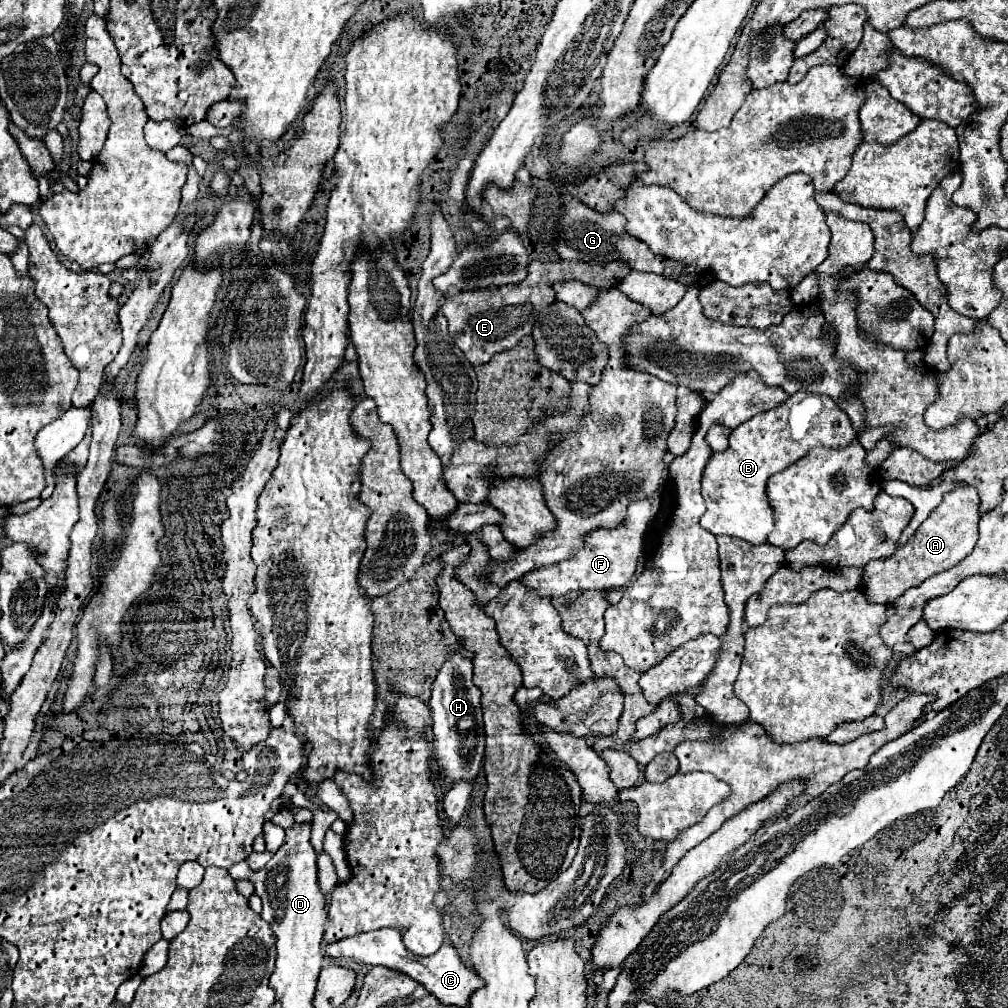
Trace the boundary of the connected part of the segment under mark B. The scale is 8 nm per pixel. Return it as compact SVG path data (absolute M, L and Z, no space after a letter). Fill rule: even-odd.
M799 391L775 409L745 421L731 431L729 447L721 453L713 453L703 469L701 495L707 511L701 517L701 527L713 535L733 535L745 539L751 545L767 543L775 525L773 511L765 495L769 477L803 459L813 447L843 449L855 441L855 437L857 431L853 429L849 417L831 397L805 391Z

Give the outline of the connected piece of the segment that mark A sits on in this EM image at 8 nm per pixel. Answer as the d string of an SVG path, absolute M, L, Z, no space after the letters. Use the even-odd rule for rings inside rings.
M957 487L943 495L943 501L937 509L929 513L929 517L919 525L913 537L899 547L891 557L883 557L881 561L869 561L863 567L865 577L861 577L861 591L865 591L867 601L889 605L901 593L911 587L917 587L927 577L945 571L957 565L965 555L969 555L979 537L979 497L973 487Z

